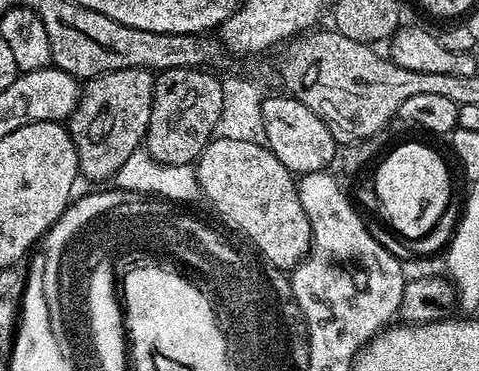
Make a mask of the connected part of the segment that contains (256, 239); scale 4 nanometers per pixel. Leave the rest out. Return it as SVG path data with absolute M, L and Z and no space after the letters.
M215 138L200 154L194 165L196 180L207 192L206 203L211 203L213 211L219 215L219 220L227 228L234 228L239 236L248 240L263 260L275 268L290 270L296 268L307 257L311 248L311 227L305 214L305 206L301 206L296 177L271 153L266 143L237 142L233 138Z

